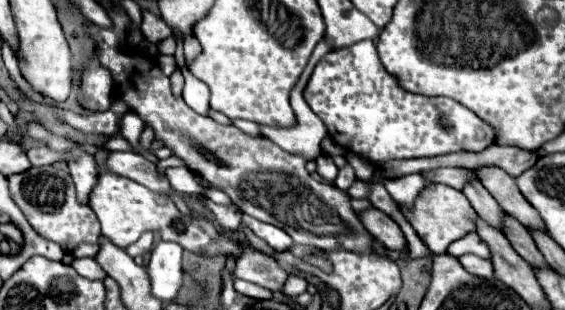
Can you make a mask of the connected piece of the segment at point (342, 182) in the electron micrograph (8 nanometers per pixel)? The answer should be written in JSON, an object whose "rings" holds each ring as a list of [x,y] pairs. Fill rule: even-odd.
{"rings":[[[347,164],[345,168],[341,168],[341,174],[335,178],[335,186],[341,190],[347,190],[353,182],[355,182],[355,170]]]}

